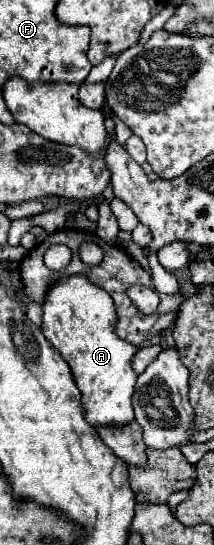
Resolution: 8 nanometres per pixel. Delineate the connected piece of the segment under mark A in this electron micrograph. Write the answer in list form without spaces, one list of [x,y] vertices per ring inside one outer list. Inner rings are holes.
[[[63,276],[45,294],[43,324],[45,338],[59,350],[71,368],[77,388],[81,390],[83,410],[89,424],[131,424],[131,396],[137,374],[131,368],[137,346],[121,340],[115,332],[117,314],[111,296],[95,286],[87,276]]]

